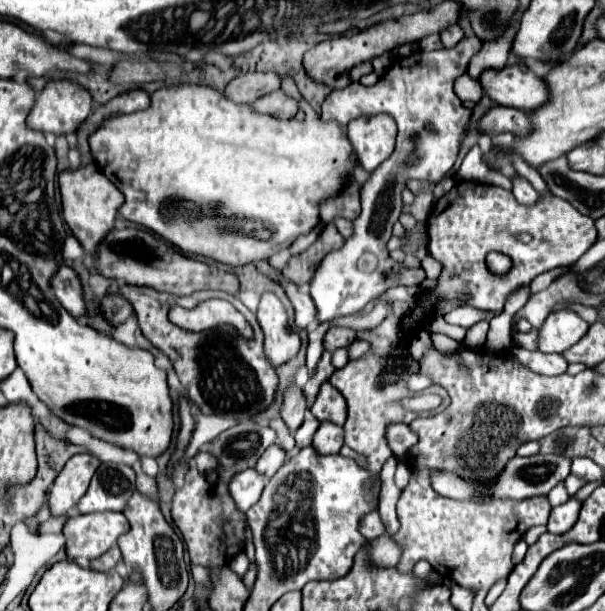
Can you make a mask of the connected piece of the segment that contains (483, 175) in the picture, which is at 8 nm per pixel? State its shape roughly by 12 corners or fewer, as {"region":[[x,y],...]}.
{"region":[[478,145],[458,169],[462,181],[494,183],[512,191],[508,177],[488,169]]}

